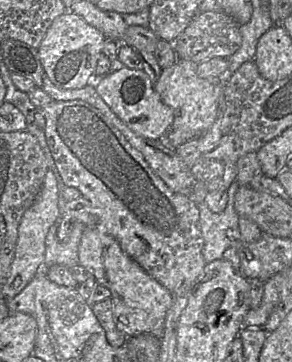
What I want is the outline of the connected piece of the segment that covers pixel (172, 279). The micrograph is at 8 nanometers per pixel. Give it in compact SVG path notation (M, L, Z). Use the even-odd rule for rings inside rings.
M52 100L38 111L42 111L45 116L44 134L61 180L66 187L78 189L82 197L88 199L94 208L99 209L96 228L113 236L123 252L173 296L185 294L188 286L183 283L198 255L202 255L204 246L199 227L198 205L191 201L188 194L171 190L153 171L143 154L94 106L82 100Z

